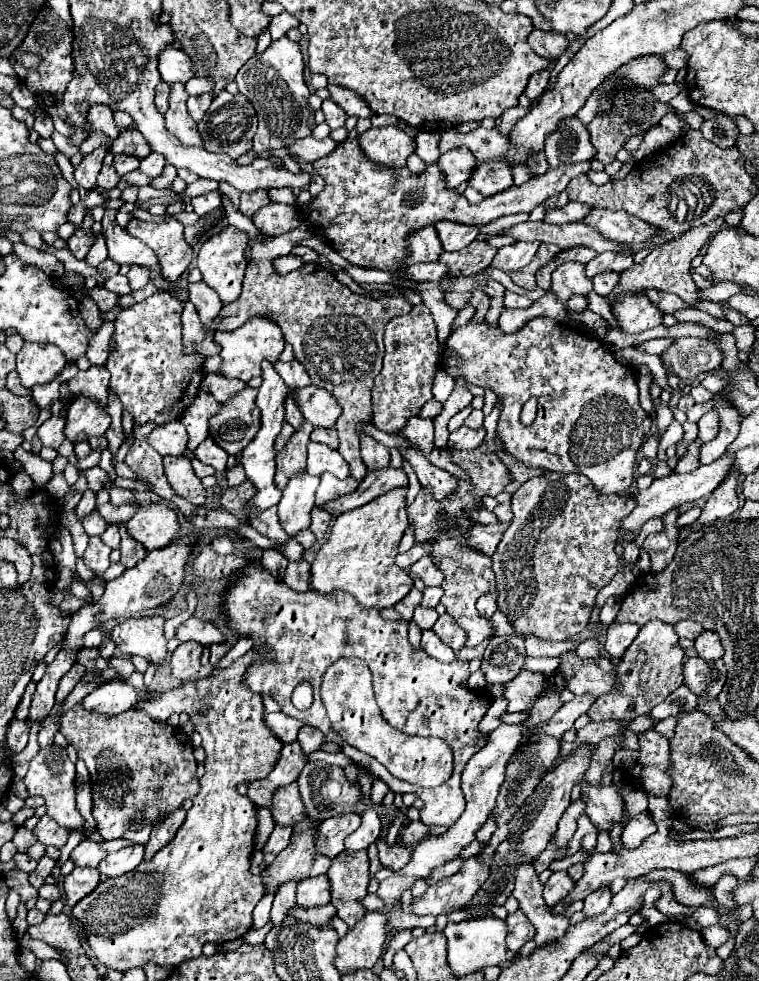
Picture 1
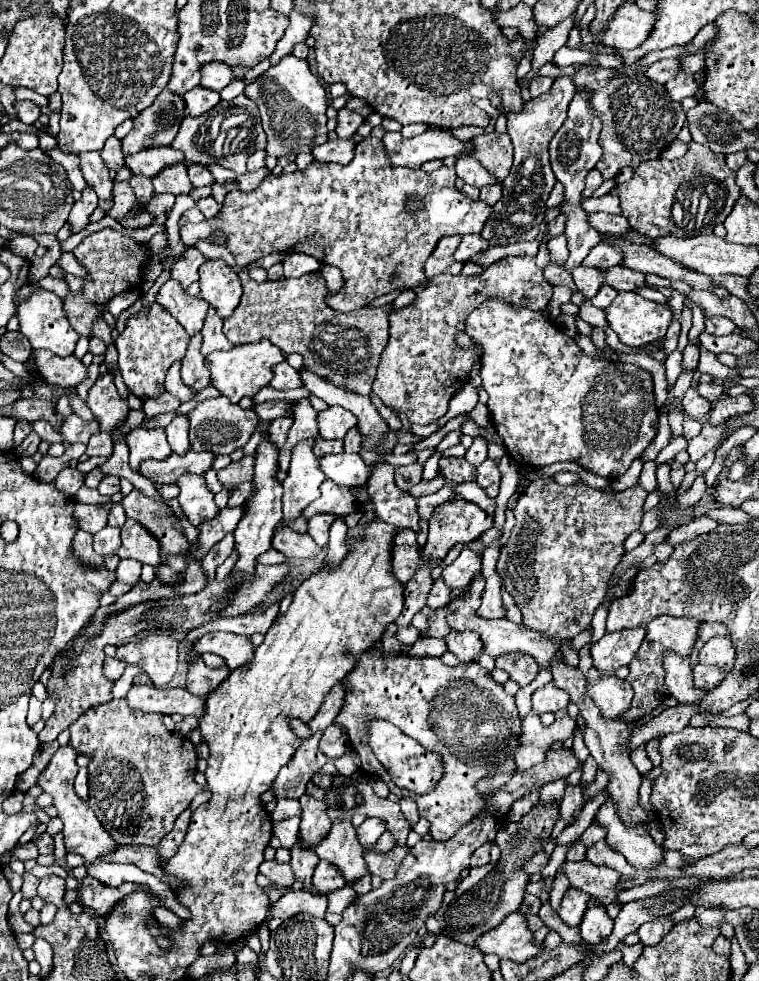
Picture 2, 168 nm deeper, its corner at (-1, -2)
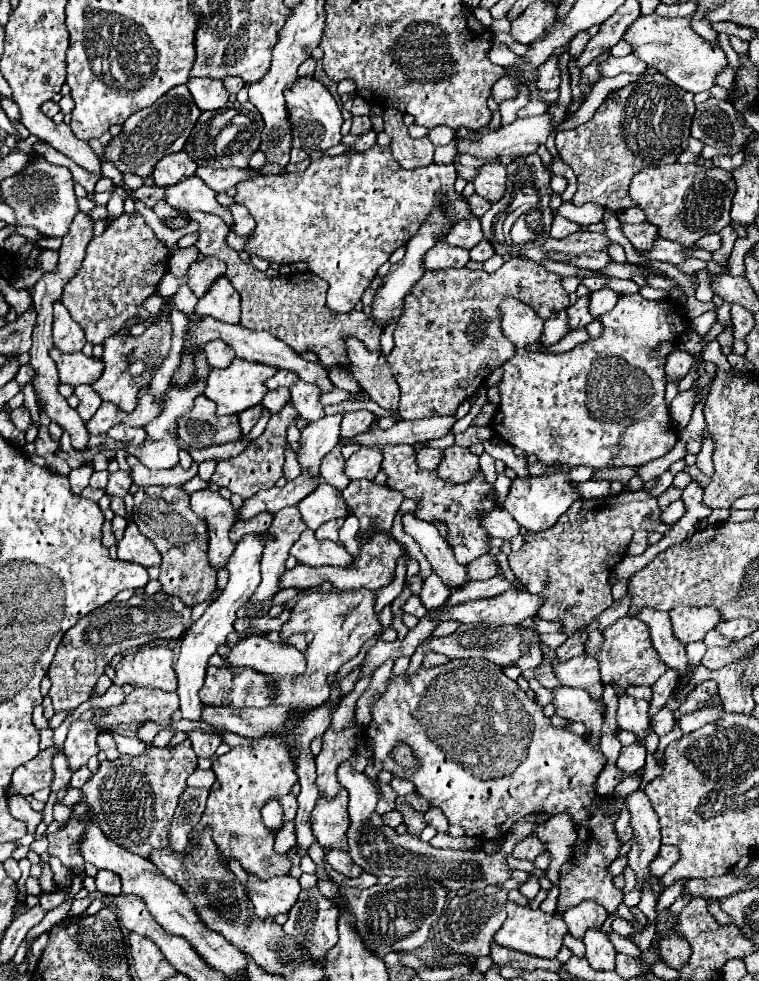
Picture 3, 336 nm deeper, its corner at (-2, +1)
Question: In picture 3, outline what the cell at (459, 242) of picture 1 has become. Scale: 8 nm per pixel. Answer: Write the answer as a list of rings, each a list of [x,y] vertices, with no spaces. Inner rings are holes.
[[[481,240],[475,248],[471,248],[471,260],[477,260],[477,262],[485,262],[493,256],[493,246],[487,242],[487,240]]]

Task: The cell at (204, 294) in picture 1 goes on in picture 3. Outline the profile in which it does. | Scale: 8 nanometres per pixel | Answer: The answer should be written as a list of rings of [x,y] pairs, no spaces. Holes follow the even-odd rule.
[[[213,340],[205,344],[205,356],[211,368],[227,368],[233,362],[235,352],[233,348],[229,348],[229,344],[221,340]]]

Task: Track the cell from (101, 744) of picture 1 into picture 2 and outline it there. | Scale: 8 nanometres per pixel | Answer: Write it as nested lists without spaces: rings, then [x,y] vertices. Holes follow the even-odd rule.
[[[112,699],[100,707],[86,711],[70,727],[70,745],[78,755],[90,755],[90,807],[118,845],[158,845],[160,839],[172,831],[176,817],[188,809],[190,801],[204,789],[194,781],[196,775],[196,747],[188,737],[178,735],[162,725],[162,715],[132,711],[124,699]]]

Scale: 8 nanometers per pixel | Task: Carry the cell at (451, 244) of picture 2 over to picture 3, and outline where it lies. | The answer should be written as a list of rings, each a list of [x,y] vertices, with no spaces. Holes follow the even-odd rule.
[[[471,218],[471,220],[461,220],[459,224],[455,224],[453,232],[449,232],[447,236],[447,242],[461,248],[473,248],[481,242],[481,238],[483,238],[481,222],[477,218]]]

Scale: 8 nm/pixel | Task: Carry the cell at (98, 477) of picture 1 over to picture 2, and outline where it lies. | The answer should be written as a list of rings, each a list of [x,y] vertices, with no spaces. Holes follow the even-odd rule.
[[[106,475],[106,477],[100,481],[98,491],[100,491],[100,495],[114,495],[114,493],[118,493],[118,491],[120,491],[118,477],[114,477],[114,475]]]

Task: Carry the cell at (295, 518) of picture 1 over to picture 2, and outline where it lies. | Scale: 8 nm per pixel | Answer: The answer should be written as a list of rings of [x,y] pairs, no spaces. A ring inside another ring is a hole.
[[[314,439],[300,441],[292,451],[292,463],[288,469],[288,477],[284,479],[284,519],[292,521],[302,515],[302,509],[308,507],[318,495],[320,485],[326,479],[318,469],[318,457],[312,453]]]

